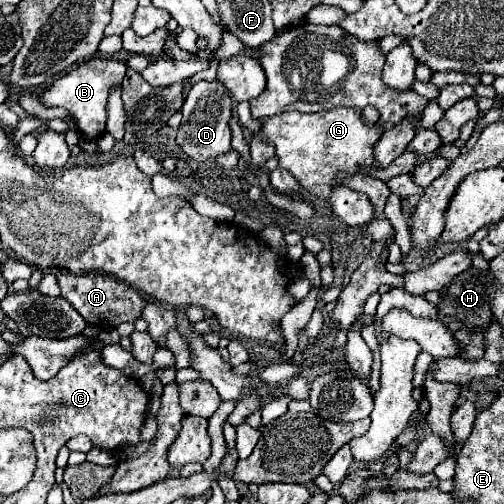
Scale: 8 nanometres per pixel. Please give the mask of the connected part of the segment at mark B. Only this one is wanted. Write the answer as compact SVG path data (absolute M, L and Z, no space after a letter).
M92 57L88 61L78 63L74 69L66 71L64 75L58 75L50 87L38 93L38 99L44 107L62 107L70 111L80 137L88 141L98 141L106 133L108 91L112 85L122 83L124 73L126 73L126 65L122 61L110 57Z

